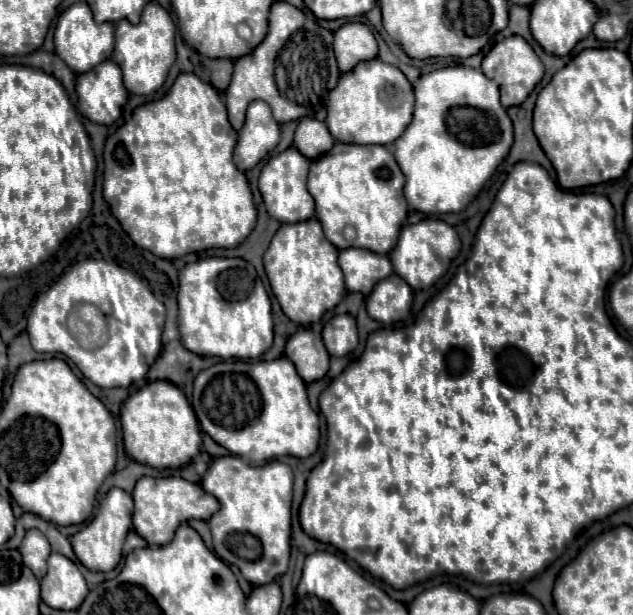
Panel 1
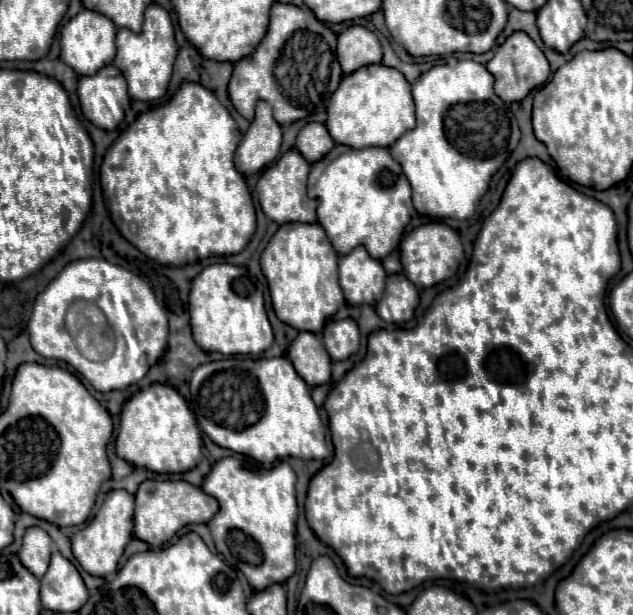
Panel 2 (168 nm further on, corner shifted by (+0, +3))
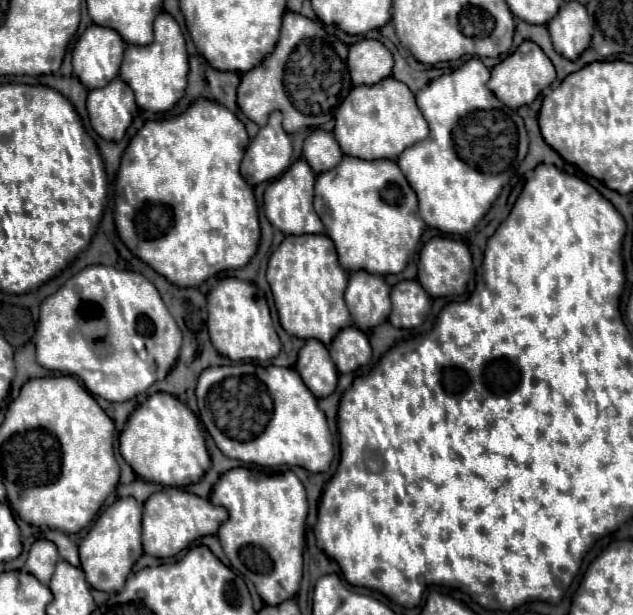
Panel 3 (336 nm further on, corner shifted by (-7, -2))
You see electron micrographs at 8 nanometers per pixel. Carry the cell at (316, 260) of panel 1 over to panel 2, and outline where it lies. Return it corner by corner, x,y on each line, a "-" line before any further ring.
318,223
282,225
260,257
262,273
268,281
272,307
280,321
298,331
320,333
328,317
344,305
338,285
338,255

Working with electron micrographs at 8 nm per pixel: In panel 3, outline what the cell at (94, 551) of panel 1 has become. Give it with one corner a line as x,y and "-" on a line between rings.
119,498
111,504
93,524
89,534
79,544
81,568
89,586
105,592
119,592
131,572
135,560
143,554
141,548
141,512
143,508
135,498

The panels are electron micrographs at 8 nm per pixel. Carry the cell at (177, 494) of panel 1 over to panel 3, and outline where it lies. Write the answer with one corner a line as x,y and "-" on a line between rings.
167,488
147,498
143,506
143,550
155,558
171,558
193,540
207,534
217,534
219,526
227,520
223,506
211,504
207,498
191,494
181,488

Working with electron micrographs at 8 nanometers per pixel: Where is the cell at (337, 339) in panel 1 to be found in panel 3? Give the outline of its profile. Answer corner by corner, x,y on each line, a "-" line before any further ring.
349,326
349,328
343,328
335,336
329,352
337,370
345,374
369,362
371,344
369,344
367,334
363,334
363,330
359,330
357,326

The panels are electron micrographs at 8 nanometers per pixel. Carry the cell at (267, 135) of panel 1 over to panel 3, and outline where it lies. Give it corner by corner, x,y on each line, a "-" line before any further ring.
273,112
269,122
247,146
245,158
241,162
241,174
251,186
275,180
289,168
291,154
291,138
281,126
281,114

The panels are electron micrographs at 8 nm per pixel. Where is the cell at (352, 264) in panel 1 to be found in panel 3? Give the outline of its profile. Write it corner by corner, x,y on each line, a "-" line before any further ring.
365,270
349,272
345,302
349,306
355,326
367,332
385,322
391,312
389,284
383,276
367,274

